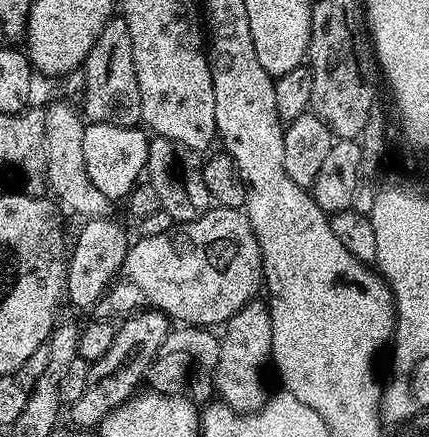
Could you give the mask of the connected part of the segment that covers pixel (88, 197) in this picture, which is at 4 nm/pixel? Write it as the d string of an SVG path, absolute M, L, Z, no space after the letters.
M60 102L44 109L45 113L45 149L47 166L45 182L52 199L66 213L74 212L80 218L105 218L110 215L111 202L87 178L87 165L83 163L83 130L86 121L82 113L77 112L72 103Z

